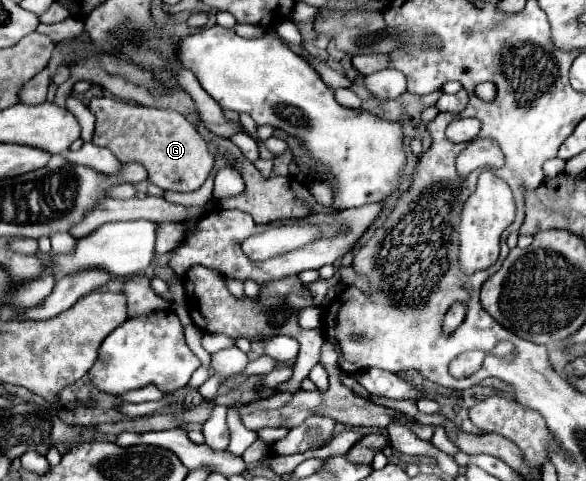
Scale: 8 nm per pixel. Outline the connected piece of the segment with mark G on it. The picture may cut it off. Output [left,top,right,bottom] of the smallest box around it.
[89,98,215,192]

